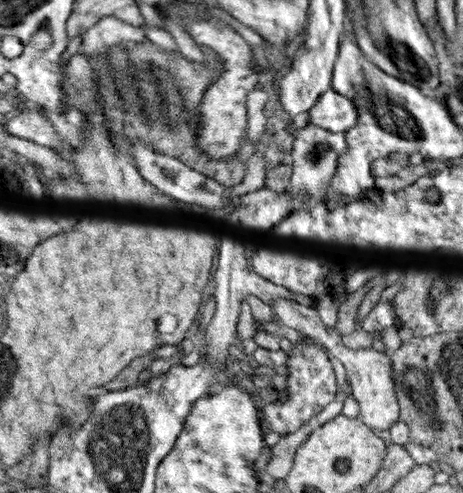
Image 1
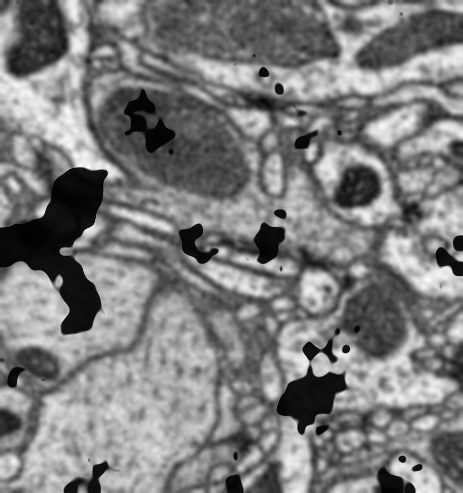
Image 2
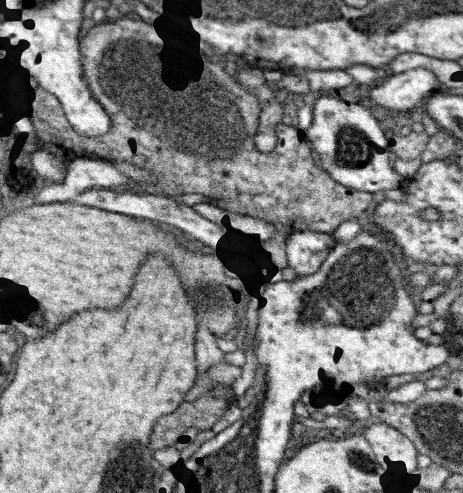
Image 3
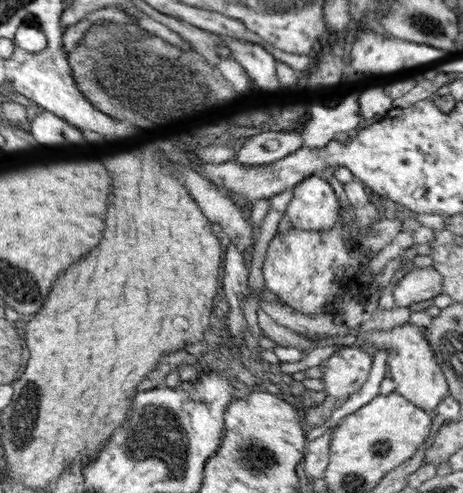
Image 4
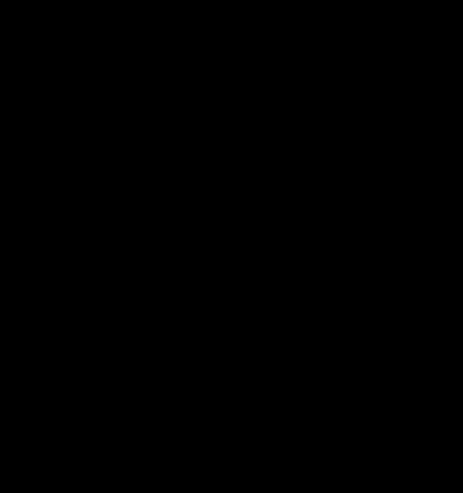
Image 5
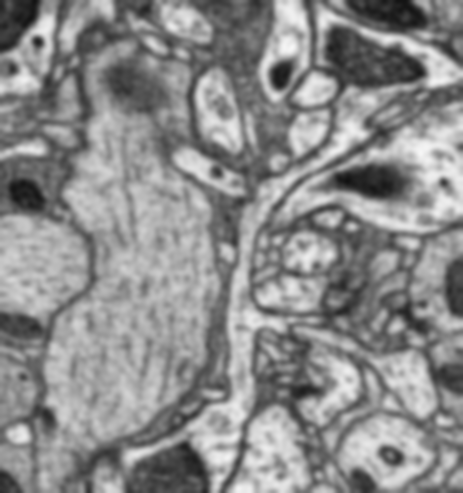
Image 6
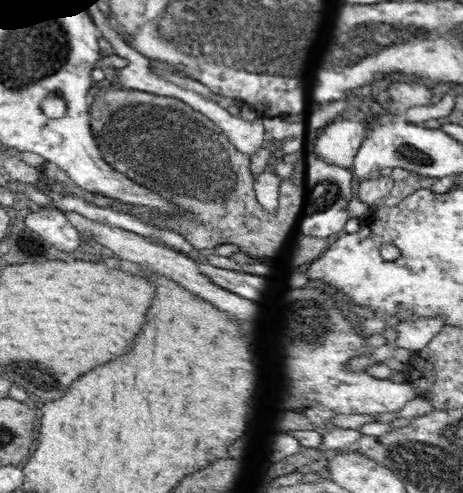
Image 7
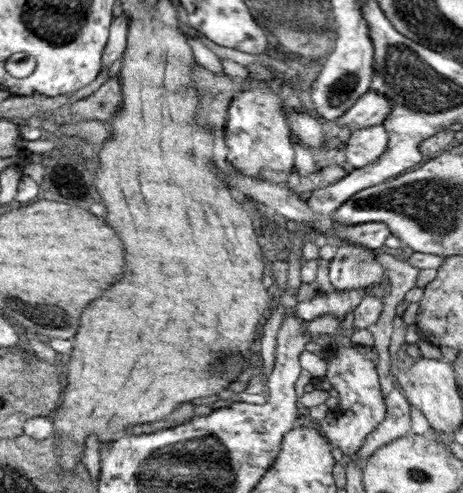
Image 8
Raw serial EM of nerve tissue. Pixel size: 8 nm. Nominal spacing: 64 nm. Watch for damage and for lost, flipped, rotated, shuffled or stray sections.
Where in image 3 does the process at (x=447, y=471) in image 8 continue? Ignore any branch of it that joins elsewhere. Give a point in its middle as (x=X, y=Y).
(x=315, y=492)

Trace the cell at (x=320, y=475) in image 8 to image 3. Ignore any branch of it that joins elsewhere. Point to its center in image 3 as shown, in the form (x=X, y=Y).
(x=349, y=324)

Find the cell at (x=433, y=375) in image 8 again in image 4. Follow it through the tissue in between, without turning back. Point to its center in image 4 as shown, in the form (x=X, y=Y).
(x=417, y=374)

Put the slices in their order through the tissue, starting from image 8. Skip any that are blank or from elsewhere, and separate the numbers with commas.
8, 6, 1, 4, 7, 2, 3

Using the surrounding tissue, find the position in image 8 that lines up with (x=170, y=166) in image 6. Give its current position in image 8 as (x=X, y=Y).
(x=198, y=173)

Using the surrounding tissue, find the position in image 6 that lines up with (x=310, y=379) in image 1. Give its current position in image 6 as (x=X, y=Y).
(x=333, y=376)

